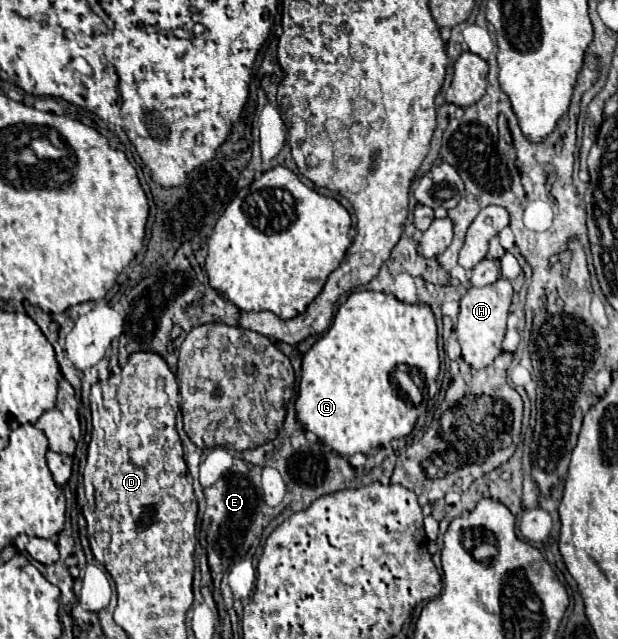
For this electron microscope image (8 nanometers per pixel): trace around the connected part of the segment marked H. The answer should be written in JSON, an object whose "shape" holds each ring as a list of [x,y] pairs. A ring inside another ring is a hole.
{"shape":[[[504,278],[484,288],[470,288],[460,300],[460,314],[456,322],[456,336],[462,346],[462,358],[472,368],[486,368],[502,354],[502,340],[506,334],[506,318],[512,304],[512,284]]]}

